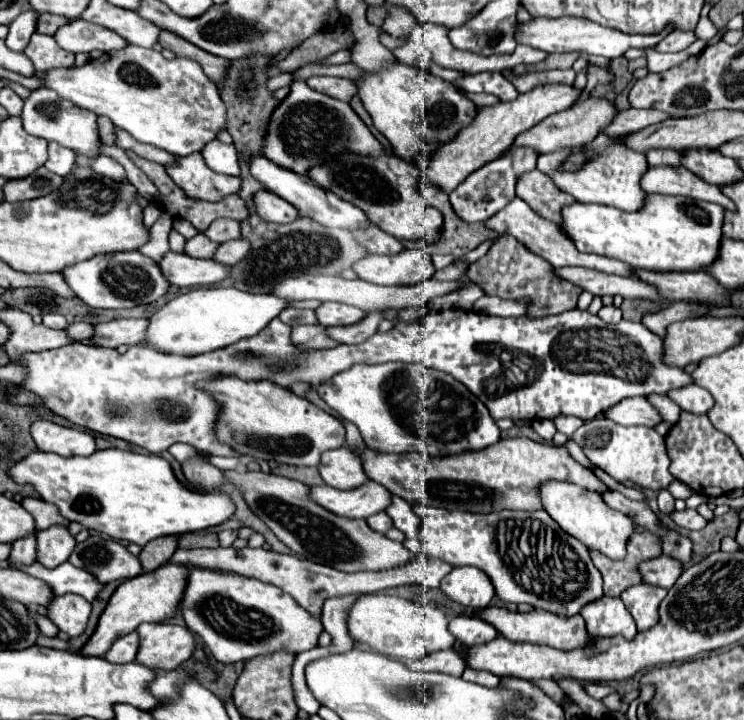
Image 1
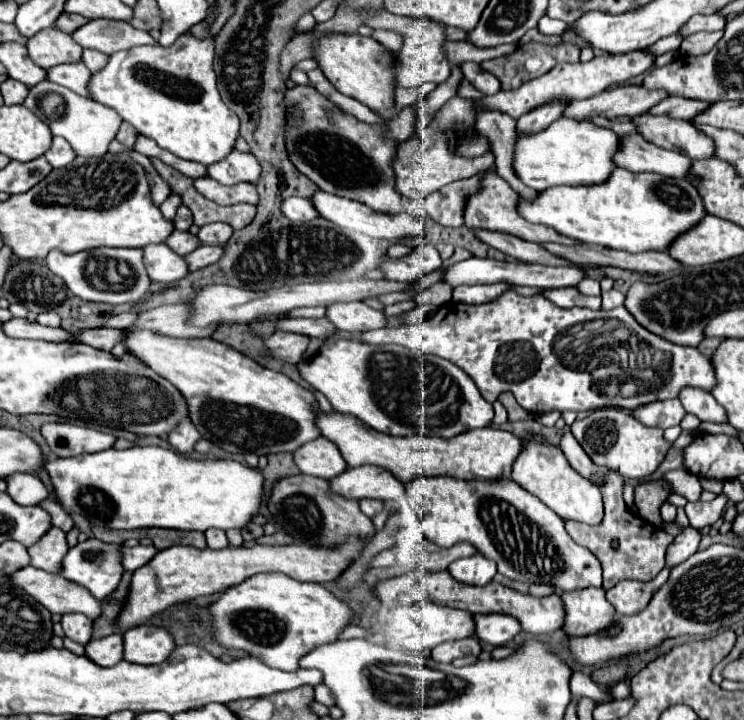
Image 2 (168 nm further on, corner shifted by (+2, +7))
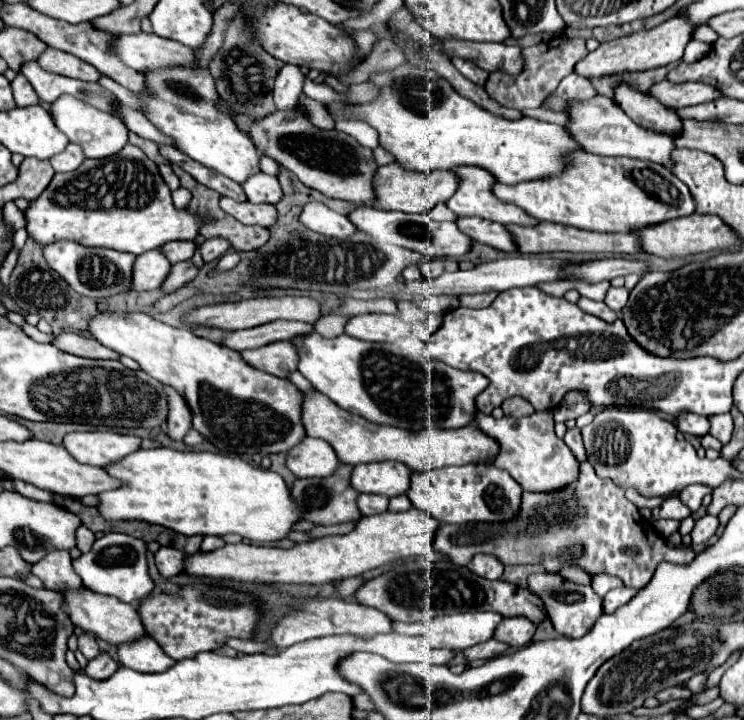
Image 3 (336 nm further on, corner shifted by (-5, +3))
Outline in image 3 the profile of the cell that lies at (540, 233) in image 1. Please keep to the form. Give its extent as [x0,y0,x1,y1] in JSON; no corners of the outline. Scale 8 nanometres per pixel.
[447,166,537,224]

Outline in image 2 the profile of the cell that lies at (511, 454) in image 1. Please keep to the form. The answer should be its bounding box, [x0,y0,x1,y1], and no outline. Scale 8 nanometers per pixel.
[316,414,524,484]

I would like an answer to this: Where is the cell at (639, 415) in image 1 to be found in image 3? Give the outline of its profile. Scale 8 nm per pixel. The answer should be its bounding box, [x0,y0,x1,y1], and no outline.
[677,416,711,436]

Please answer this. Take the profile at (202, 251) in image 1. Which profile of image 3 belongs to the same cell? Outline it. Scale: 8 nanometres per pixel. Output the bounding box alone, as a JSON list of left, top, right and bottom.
[161,242,195,264]

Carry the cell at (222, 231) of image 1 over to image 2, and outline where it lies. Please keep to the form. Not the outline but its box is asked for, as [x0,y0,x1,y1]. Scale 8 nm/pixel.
[198,222,232,244]

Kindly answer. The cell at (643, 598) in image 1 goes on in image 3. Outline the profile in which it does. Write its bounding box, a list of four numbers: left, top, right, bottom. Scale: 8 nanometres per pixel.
[603,588,635,614]

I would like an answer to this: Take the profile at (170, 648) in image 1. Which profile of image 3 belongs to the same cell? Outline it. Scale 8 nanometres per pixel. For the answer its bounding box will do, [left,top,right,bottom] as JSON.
[117,636,175,672]

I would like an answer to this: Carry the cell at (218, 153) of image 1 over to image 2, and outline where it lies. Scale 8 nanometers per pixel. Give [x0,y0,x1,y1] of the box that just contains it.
[208,150,260,184]

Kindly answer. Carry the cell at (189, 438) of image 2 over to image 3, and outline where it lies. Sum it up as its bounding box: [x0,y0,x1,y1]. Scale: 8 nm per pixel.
[165,386,191,440]

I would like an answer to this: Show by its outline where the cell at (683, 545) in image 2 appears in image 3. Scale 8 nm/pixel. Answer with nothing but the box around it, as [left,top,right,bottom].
[691,514,719,544]

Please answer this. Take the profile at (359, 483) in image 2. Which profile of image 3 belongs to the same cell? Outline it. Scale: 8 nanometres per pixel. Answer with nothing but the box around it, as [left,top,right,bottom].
[351,462,411,498]

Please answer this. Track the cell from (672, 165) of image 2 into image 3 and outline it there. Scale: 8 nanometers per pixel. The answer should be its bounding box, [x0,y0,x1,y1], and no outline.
[565,96,673,168]

